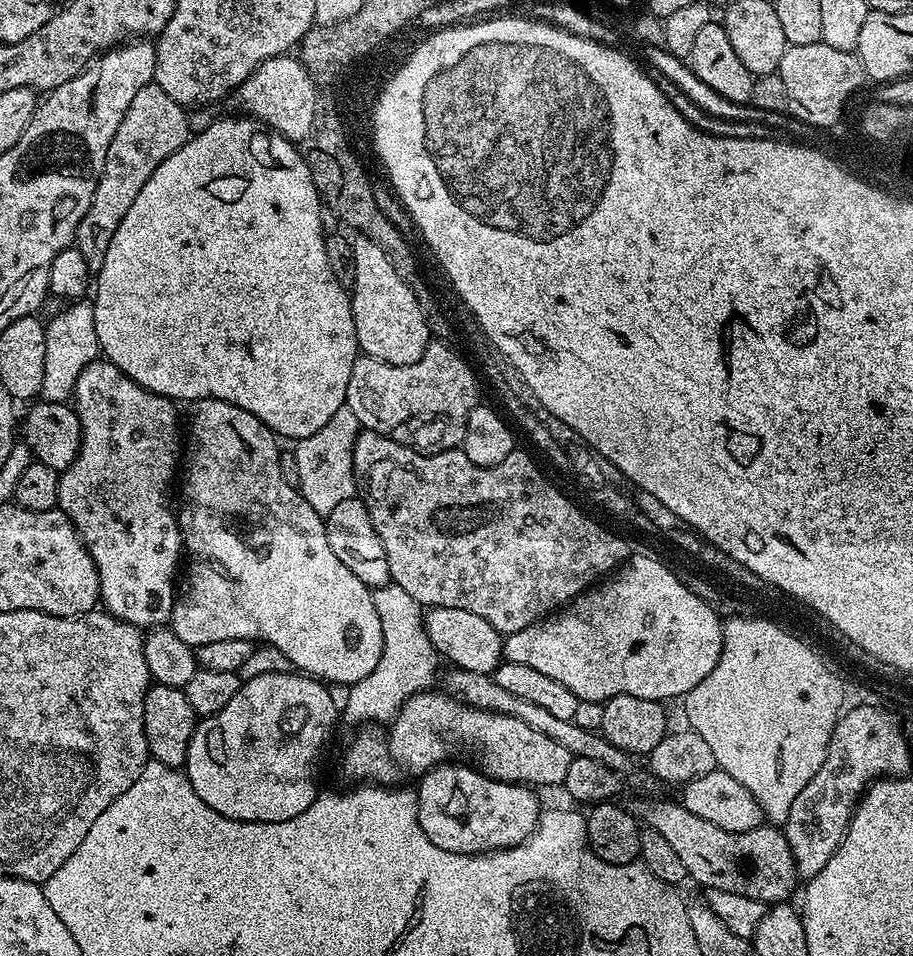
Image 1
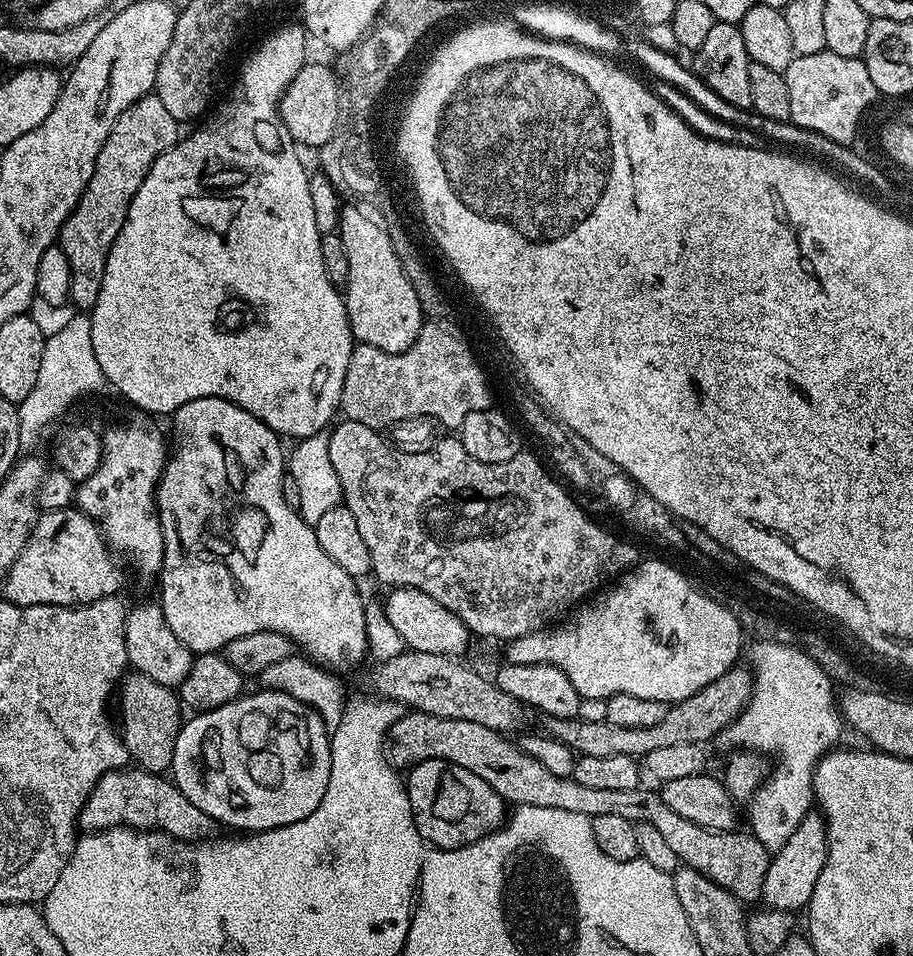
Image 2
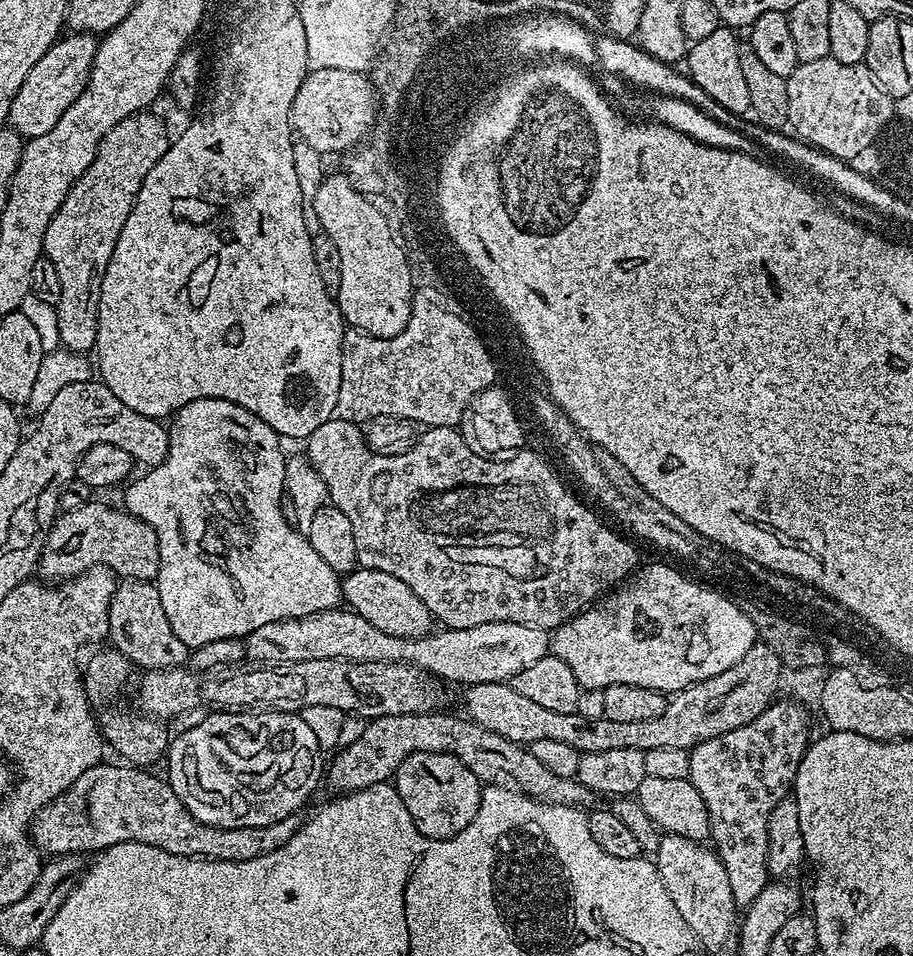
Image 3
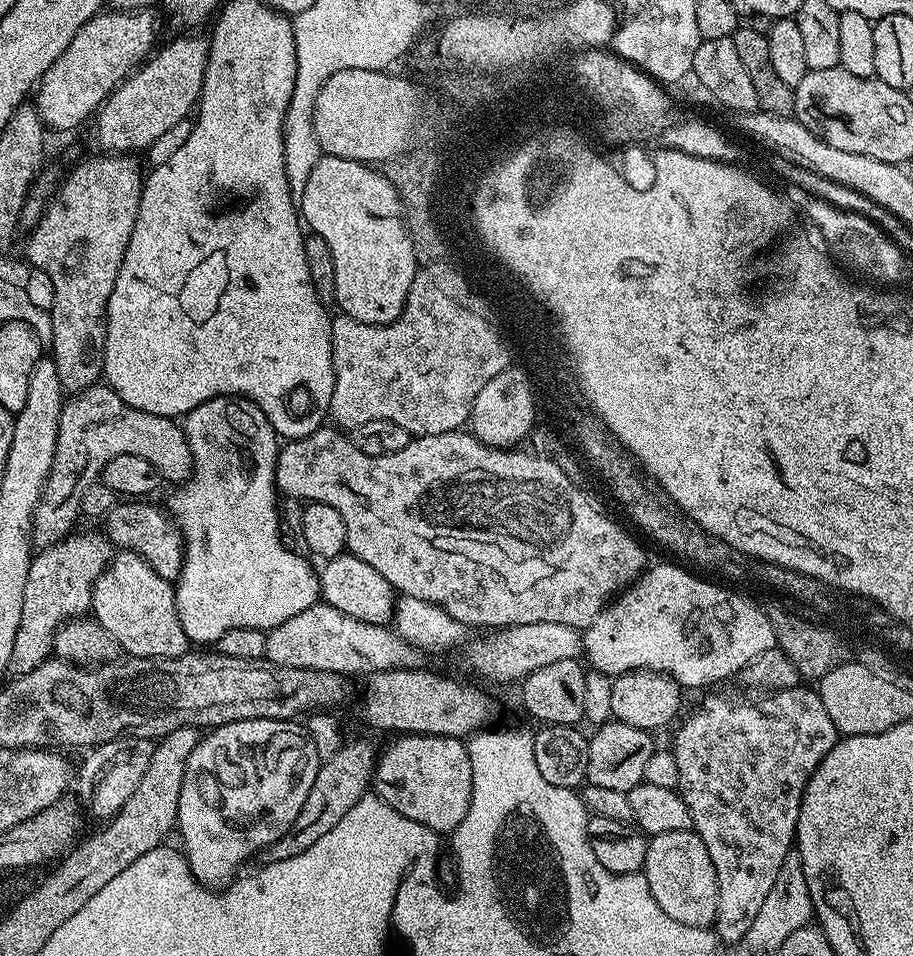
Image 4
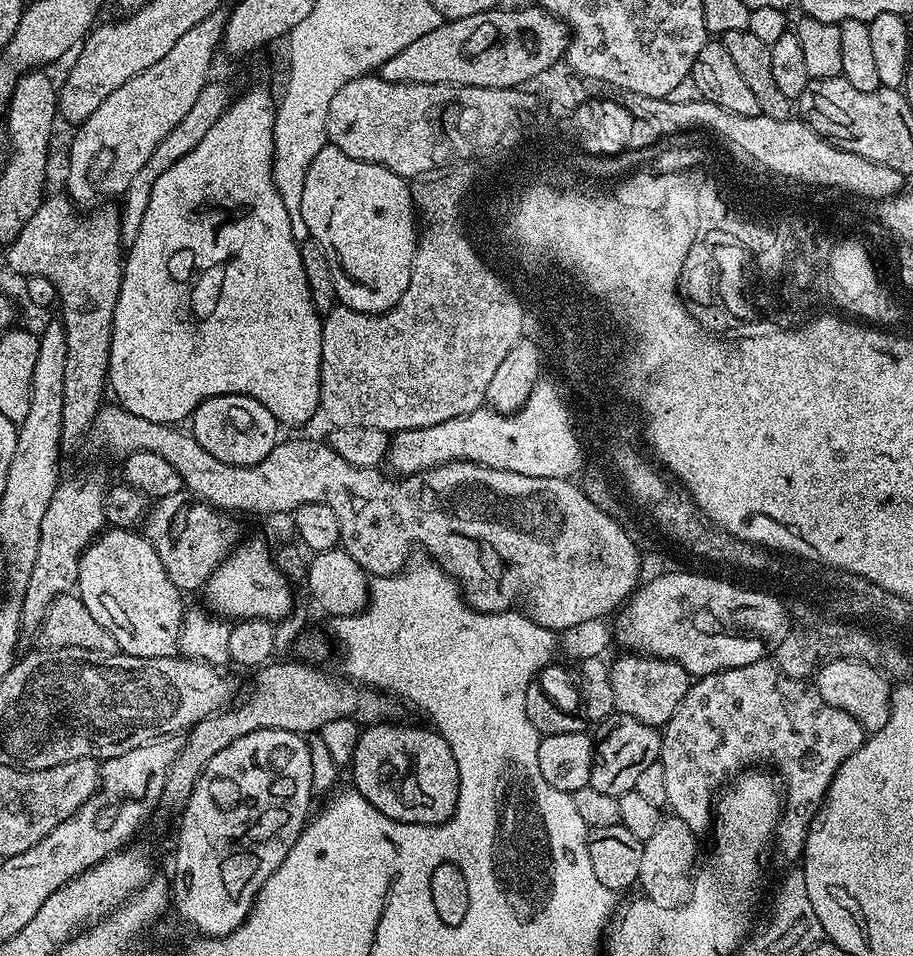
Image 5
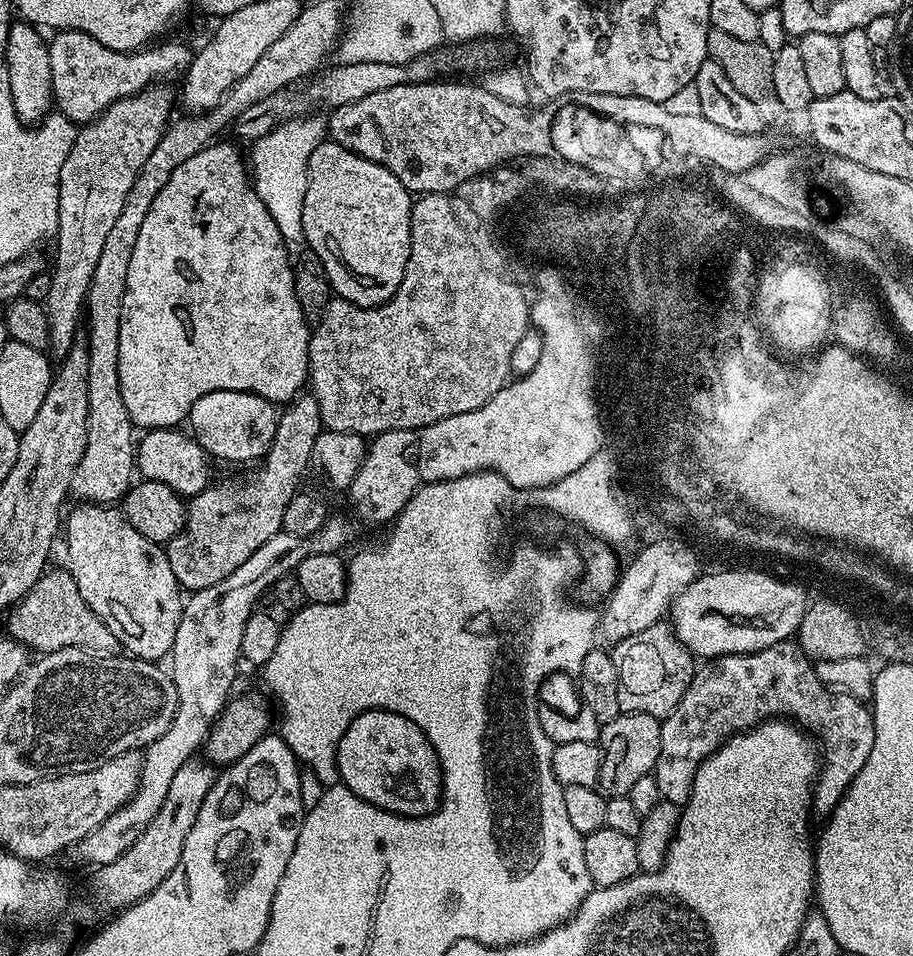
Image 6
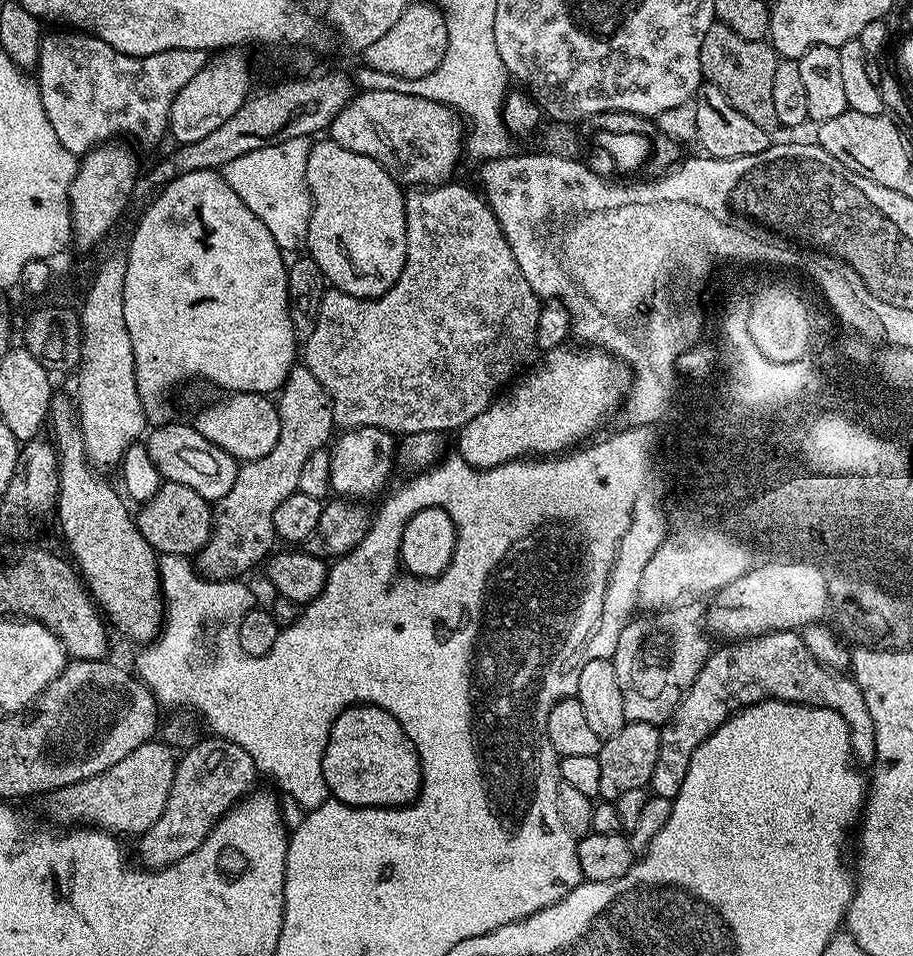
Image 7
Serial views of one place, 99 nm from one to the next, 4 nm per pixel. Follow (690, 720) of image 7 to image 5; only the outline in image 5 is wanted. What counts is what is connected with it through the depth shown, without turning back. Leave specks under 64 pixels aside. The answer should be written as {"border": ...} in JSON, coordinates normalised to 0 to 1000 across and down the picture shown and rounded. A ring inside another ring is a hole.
{"border":[[[844,689],[768,707],[754,720],[751,730],[747,730],[743,743],[738,743],[723,766],[721,798],[727,811],[731,844],[739,854],[747,856],[758,870],[770,872],[774,866],[777,869],[781,865],[782,834],[786,826],[829,801],[844,801],[861,829],[854,857],[850,860],[848,887],[854,890],[857,899],[875,901],[881,894],[887,860],[892,860],[903,836],[907,834],[909,818],[927,793],[945,780],[947,773],[946,760],[934,749],[927,747],[927,743],[909,738],[909,734],[905,734],[905,730],[900,730],[900,726],[896,726],[884,710],[865,709]]]}

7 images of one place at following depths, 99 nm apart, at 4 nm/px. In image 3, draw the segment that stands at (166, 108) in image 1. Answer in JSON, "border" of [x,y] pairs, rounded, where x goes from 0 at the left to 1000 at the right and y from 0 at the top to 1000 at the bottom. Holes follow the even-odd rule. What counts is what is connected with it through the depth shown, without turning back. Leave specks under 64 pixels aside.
{"border":[[[166,115],[148,117],[146,121],[134,123],[134,128],[129,128],[129,132],[125,132],[125,136],[120,136],[120,140],[116,140],[114,147],[107,153],[103,169],[99,169],[94,182],[90,182],[90,186],[85,186],[85,190],[81,190],[81,195],[72,203],[72,211],[68,211],[68,215],[64,215],[64,224],[59,224],[55,236],[50,236],[48,268],[55,274],[59,274],[59,282],[64,282],[64,295],[68,295],[68,308],[66,309],[66,317],[64,319],[67,337],[66,358],[69,363],[77,365],[79,368],[96,370],[105,363],[105,355],[107,354],[107,337],[105,334],[110,327],[108,320],[110,309],[112,308],[112,291],[116,287],[116,278],[120,278],[120,266],[125,266],[125,257],[129,257],[129,245],[134,245],[134,236],[138,236],[138,228],[142,228],[142,220],[151,207],[151,199],[156,199],[156,190],[160,190],[160,182],[164,182],[164,178],[169,178],[173,165],[177,165],[177,161],[182,161],[182,157],[184,156],[186,150],[184,134],[180,131],[179,123],[170,121],[169,118],[170,116]]]}

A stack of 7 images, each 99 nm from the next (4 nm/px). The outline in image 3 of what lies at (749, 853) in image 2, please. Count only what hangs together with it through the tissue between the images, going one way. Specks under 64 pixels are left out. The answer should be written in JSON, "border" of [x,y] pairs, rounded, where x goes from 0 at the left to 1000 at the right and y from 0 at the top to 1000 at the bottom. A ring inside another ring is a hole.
{"border":[[[486,743],[416,749],[412,753],[402,754],[398,759],[400,762],[395,764],[394,771],[383,778],[378,777],[358,800],[357,820],[368,827],[365,829],[384,831],[411,820],[426,819],[433,813],[436,801],[440,801],[440,797],[445,797],[445,793],[455,787],[487,787],[502,793],[502,797],[506,797],[510,805],[519,809],[530,822],[560,822],[576,833],[593,837],[595,841],[625,845],[639,846],[644,843],[640,841],[651,837],[650,828],[637,822],[635,816],[611,814],[611,810],[606,810],[599,801],[594,801],[594,797],[589,797],[589,793],[585,793],[577,781],[559,776],[559,772],[550,772],[550,768],[541,768],[512,751],[498,753],[497,750],[490,749]]]}

